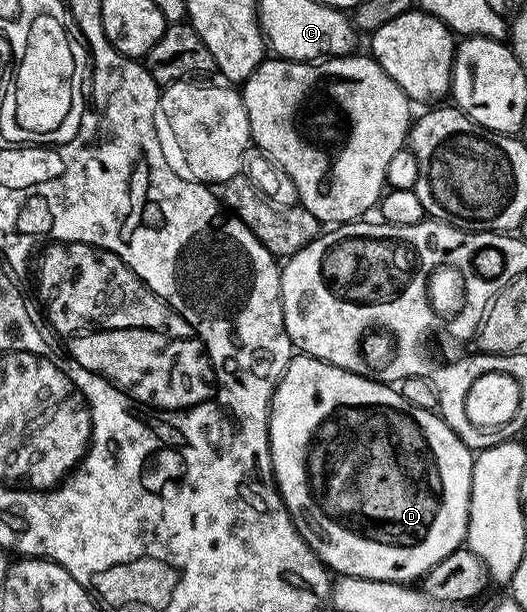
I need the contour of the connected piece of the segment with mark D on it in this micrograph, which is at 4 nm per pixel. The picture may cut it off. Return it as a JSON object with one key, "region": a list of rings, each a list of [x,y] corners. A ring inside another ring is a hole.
{"region":[[[297,353],[289,360],[288,367],[272,394],[272,408],[268,415],[268,443],[272,453],[272,472],[276,476],[276,488],[280,492],[280,498],[284,501],[297,532],[329,571],[349,578],[412,584],[415,583],[415,578],[423,579],[443,558],[450,556],[450,552],[465,545],[474,454],[439,415],[416,408],[415,404],[407,402],[396,388],[395,385],[378,382],[375,378],[366,378],[363,374],[353,374],[351,370],[343,370],[308,354]]]}

